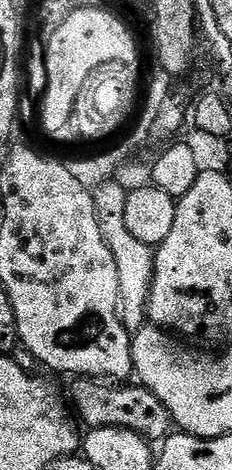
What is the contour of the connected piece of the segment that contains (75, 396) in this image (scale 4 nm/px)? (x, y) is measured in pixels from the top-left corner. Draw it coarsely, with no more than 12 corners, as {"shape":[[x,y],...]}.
{"shape":[[73,380],[85,426],[169,436],[168,409],[139,383]]}

